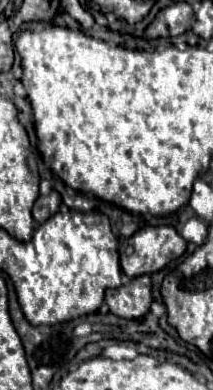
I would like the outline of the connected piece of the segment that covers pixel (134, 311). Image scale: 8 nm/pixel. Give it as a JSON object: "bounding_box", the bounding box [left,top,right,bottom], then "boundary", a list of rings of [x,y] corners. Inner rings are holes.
{"bounding_box":[105,276,153,318],"boundary":[[[149,276],[133,278],[129,284],[105,292],[105,302],[109,304],[109,310],[121,318],[143,318],[149,312],[151,300],[153,296]]]}

